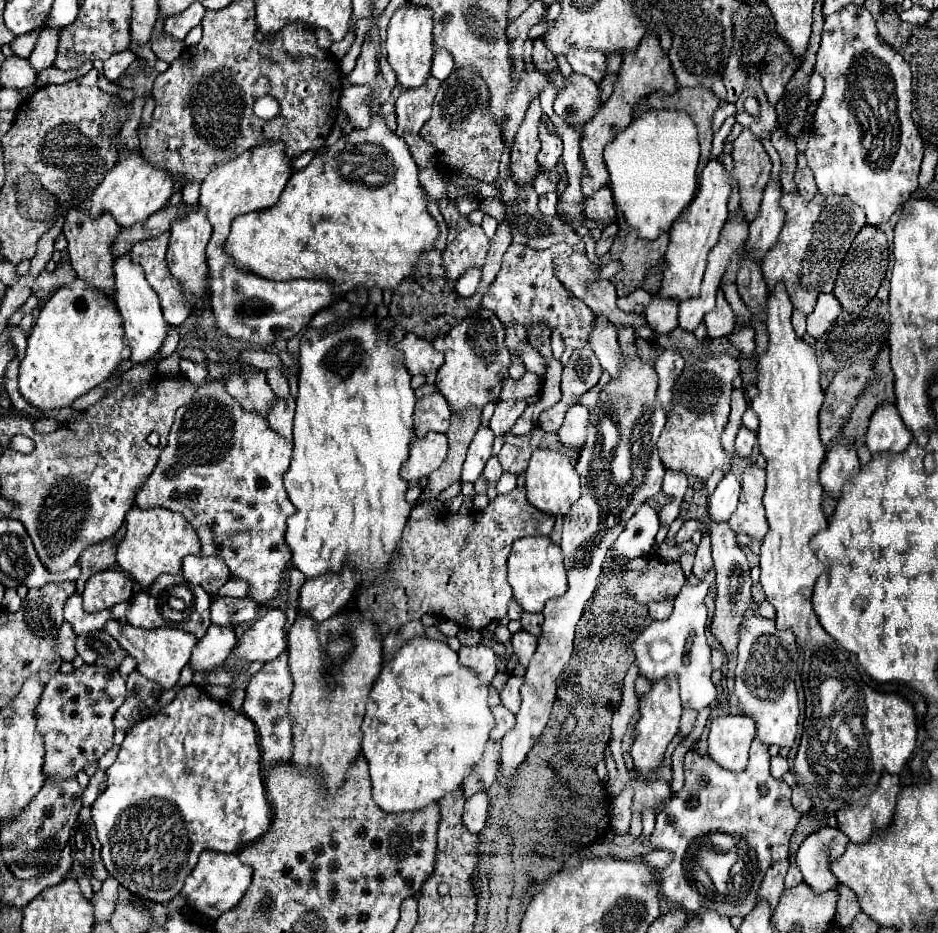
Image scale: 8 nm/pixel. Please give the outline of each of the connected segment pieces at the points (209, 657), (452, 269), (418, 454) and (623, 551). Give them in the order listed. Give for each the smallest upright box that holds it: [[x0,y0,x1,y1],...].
[[191,624,237,672],[439,200,489,288],[401,432,447,482],[593,504,659,596]]

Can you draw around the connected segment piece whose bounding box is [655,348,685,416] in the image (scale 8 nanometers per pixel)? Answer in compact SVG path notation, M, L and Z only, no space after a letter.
M669 348L665 350L657 362L655 362L655 372L659 376L659 384L657 384L657 400L661 404L661 408L665 410L665 414L669 416L673 412L673 386L677 382L677 378L681 376L685 368L685 360L679 354L677 348Z

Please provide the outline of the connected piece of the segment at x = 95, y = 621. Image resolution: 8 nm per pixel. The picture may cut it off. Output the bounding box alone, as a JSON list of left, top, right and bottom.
[65,594,113,634]

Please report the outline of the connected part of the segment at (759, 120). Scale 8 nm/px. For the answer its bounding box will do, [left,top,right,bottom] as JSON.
[735,80,777,138]

